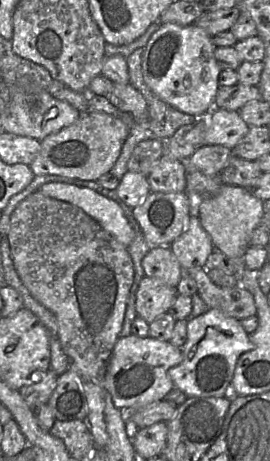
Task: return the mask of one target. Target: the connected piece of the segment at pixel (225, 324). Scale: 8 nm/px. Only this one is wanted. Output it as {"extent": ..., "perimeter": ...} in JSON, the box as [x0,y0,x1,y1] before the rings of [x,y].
{"extent":[169,308,253,397],"perimeter":[[[216,308],[192,319],[186,319],[187,340],[181,347],[183,360],[169,369],[174,387],[188,397],[223,397],[231,384],[238,357],[251,349],[253,343],[240,323]]]}

